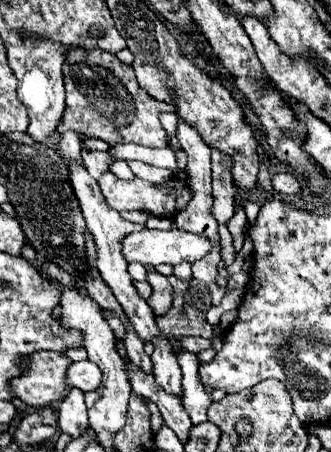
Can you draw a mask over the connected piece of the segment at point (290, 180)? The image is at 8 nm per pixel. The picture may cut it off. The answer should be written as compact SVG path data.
M277 174L273 178L271 186L279 194L297 194L299 192L299 182L295 180L293 174Z

